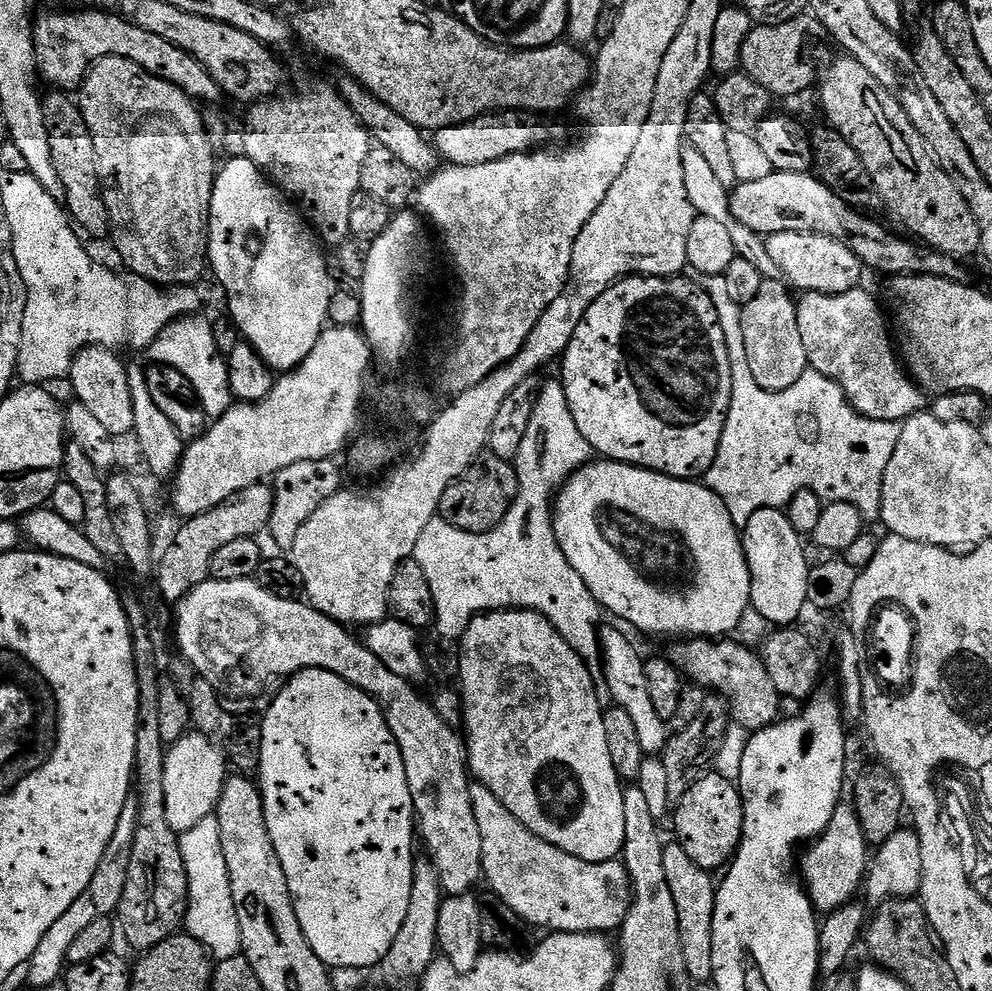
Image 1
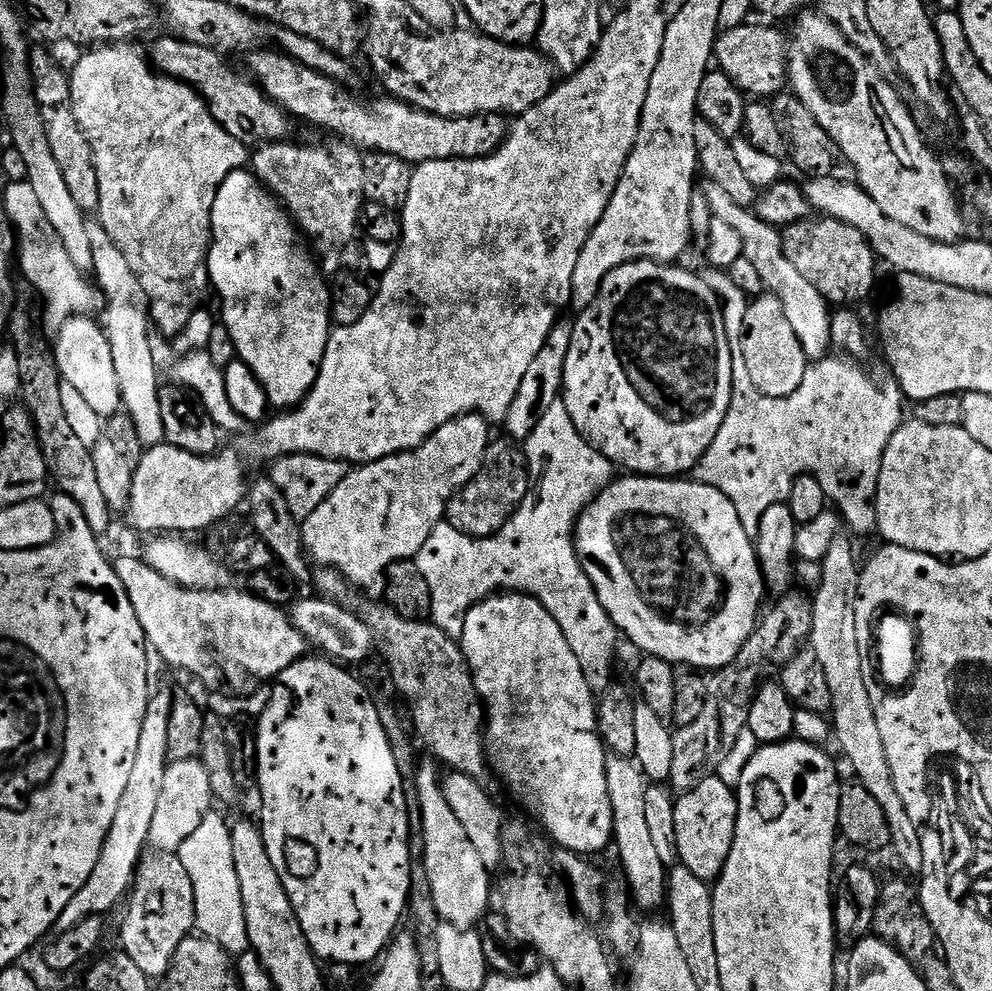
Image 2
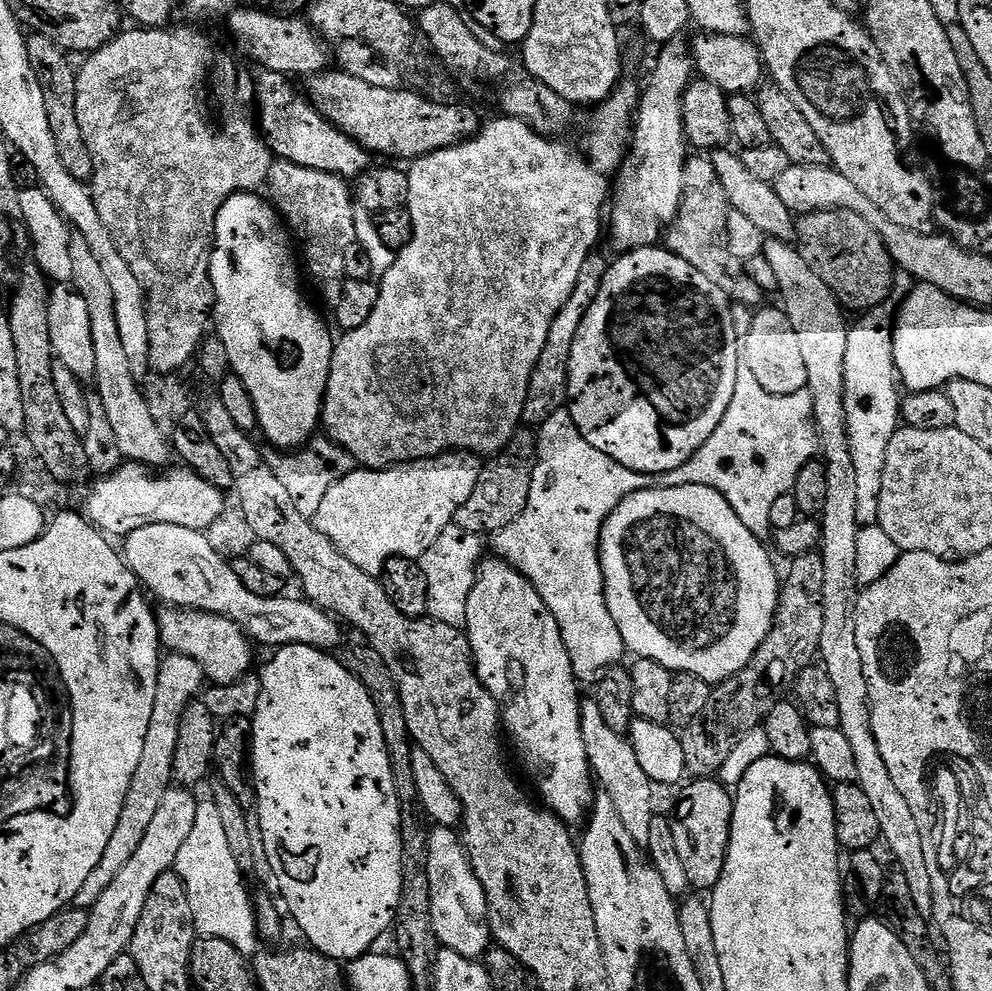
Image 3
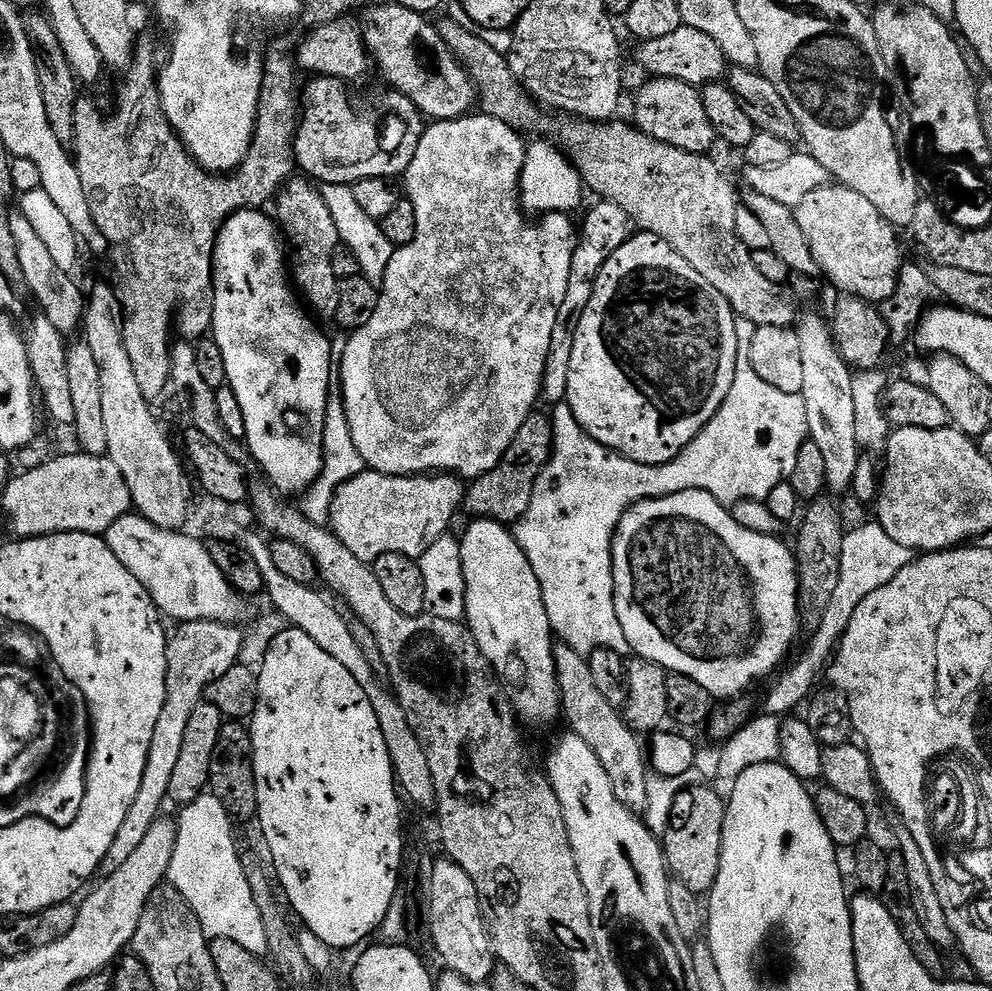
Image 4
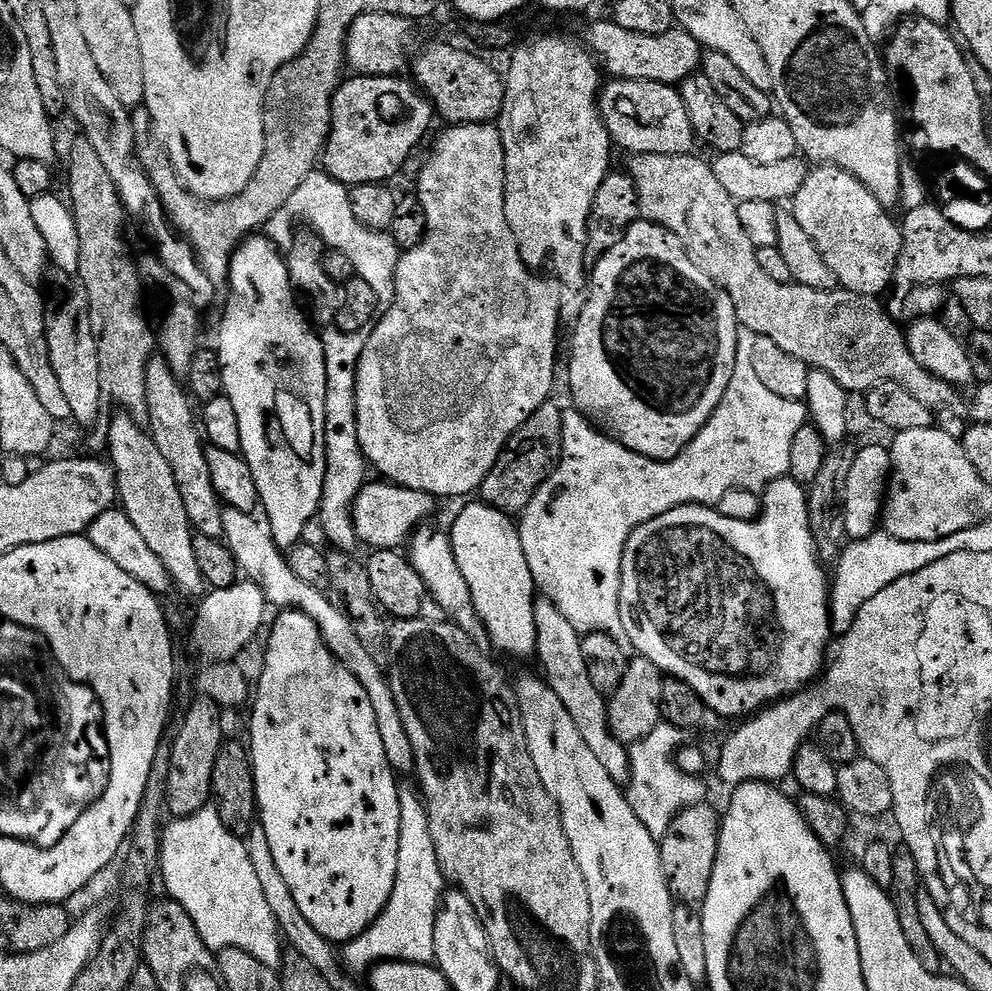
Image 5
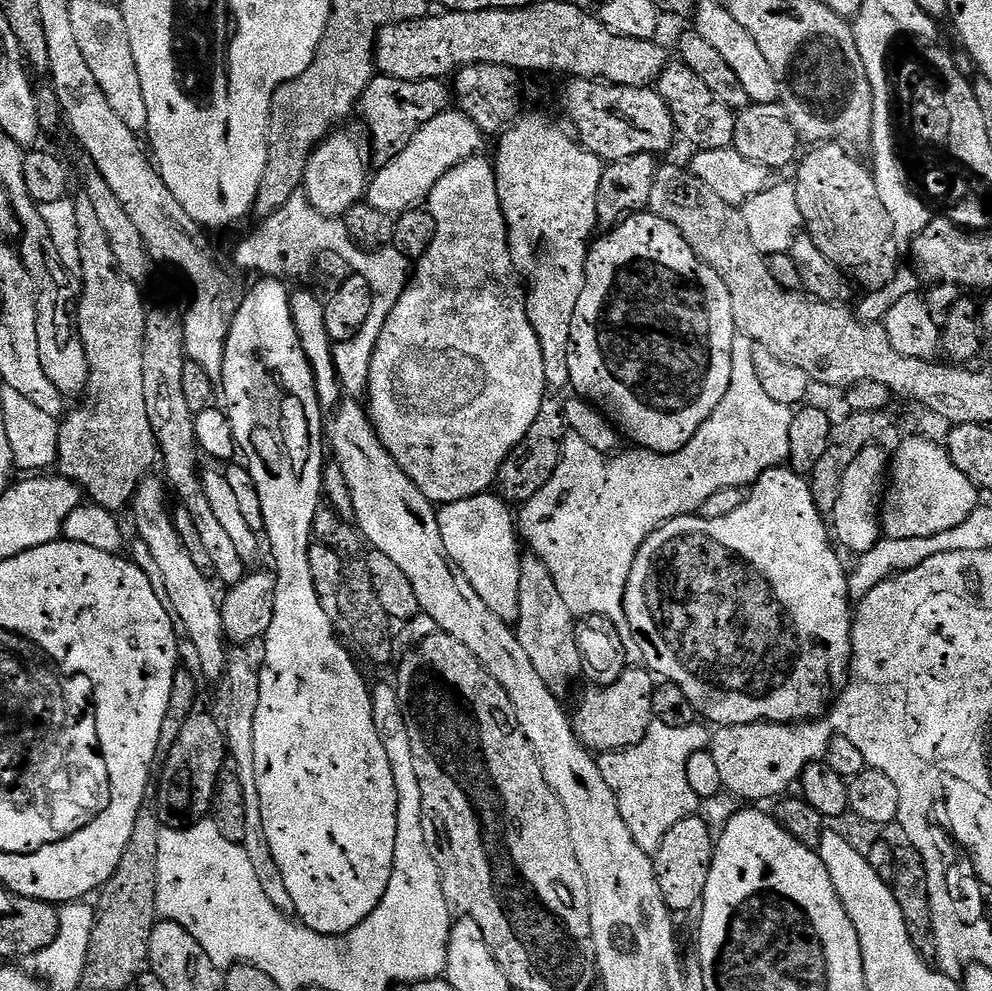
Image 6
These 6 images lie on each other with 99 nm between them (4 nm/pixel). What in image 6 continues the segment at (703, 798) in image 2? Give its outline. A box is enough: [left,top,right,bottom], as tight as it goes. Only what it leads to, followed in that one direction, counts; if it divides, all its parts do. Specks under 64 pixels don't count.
[652,814,716,914]

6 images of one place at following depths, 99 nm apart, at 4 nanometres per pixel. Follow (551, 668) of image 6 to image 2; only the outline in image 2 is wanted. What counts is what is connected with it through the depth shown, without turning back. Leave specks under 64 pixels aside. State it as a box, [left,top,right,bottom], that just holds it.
[606,758,669,910]

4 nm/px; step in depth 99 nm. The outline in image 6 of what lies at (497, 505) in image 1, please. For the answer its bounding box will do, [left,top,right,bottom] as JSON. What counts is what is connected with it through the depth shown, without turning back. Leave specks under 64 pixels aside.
[498,398,565,505]

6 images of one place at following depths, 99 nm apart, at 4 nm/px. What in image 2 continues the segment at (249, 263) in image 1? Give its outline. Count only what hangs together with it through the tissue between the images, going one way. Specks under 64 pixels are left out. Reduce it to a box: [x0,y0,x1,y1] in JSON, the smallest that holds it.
[208,170,332,410]

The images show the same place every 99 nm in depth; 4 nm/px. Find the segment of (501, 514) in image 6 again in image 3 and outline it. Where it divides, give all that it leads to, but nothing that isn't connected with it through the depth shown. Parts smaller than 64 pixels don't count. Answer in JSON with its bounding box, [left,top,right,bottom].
[464,559,594,825]

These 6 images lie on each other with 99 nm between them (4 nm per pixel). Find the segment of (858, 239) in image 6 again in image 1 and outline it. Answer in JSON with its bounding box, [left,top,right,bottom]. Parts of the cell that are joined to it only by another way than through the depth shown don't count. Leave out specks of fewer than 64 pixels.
[767,232,866,294]

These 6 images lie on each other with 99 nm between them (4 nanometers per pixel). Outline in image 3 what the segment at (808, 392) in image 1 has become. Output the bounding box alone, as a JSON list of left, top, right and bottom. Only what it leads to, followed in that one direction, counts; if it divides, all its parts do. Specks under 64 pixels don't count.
[658,305,902,538]

